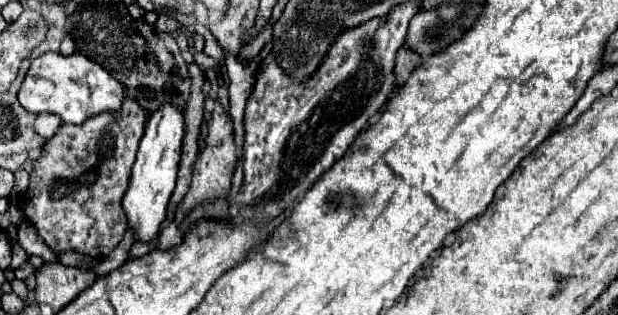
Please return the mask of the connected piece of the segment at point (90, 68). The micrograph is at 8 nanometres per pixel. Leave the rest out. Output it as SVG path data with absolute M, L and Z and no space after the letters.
M46 52L32 60L26 78L18 90L18 102L38 114L52 112L62 118L62 122L82 124L94 114L104 110L120 110L124 98L124 88L116 82L102 66L88 60L84 54L62 56L56 52Z

